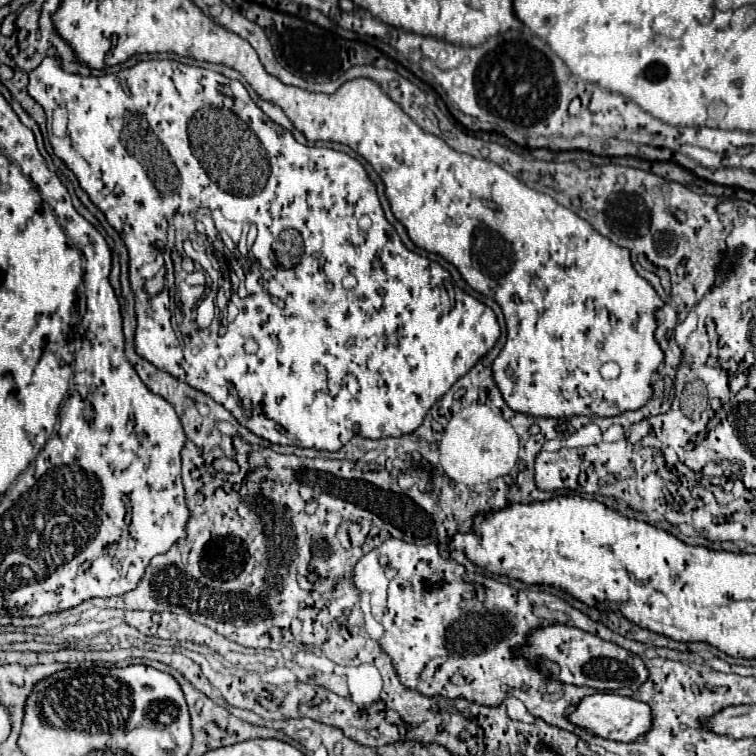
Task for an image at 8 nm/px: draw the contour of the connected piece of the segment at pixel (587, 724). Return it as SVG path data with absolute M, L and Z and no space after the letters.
M595 693L583 697L567 715L569 723L591 731L597 737L613 741L633 741L639 735L645 735L651 729L651 709L649 705L635 701L631 697L621 697L617 693Z

